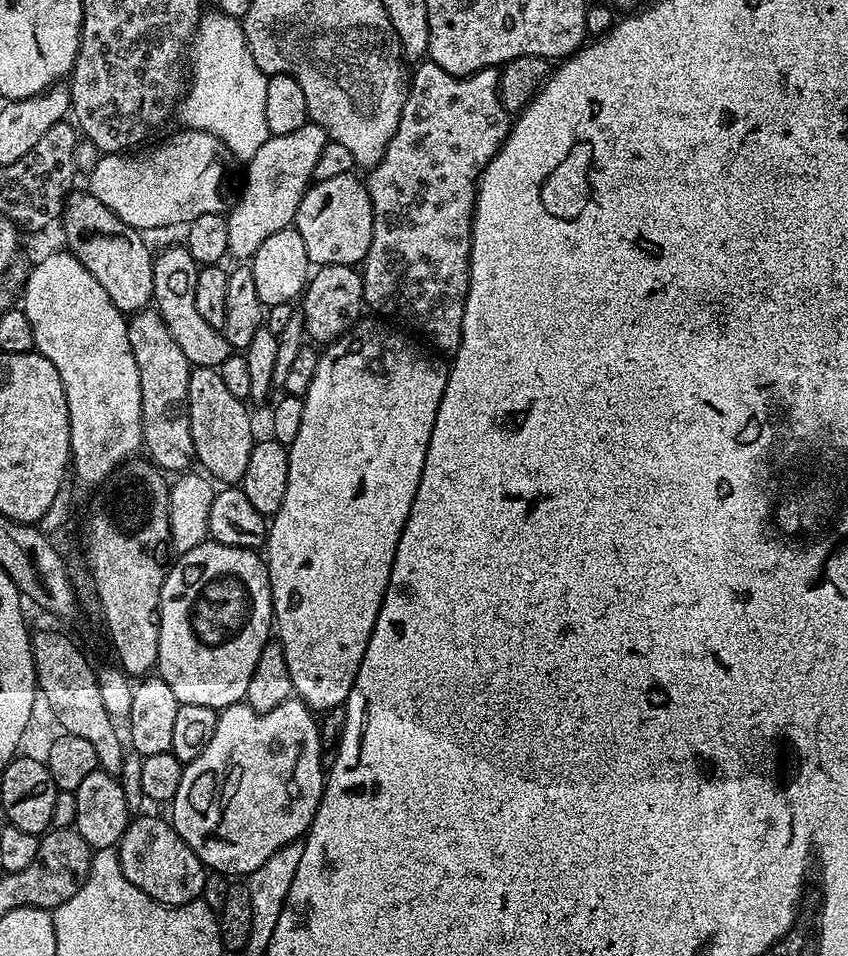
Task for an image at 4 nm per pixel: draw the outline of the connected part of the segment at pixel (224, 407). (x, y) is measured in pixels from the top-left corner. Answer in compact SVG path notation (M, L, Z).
M193 367L190 374L187 402L190 434L194 438L195 459L201 464L199 467L213 481L221 480L221 485L239 485L246 474L246 462L250 462L250 450L254 443L249 405L230 394L217 369L198 367Z

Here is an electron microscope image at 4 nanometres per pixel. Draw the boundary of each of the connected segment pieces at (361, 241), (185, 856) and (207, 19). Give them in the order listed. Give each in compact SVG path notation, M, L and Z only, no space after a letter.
M345 174L338 178L315 181L300 200L294 226L298 230L298 234L302 234L302 242L306 242L309 265L359 265L370 250L370 238L374 234L374 214L372 213L372 203L370 202L367 183L361 177L359 180L356 174Z
M137 815L129 823L118 845L120 869L126 882L134 882L142 894L160 904L189 904L203 890L206 875L204 863L197 858L194 850L190 850L190 846L186 846L167 819L144 815Z
M219 10L205 11L192 37L190 60L191 56L190 83L178 105L181 125L214 134L241 162L251 160L270 135L266 126L268 77L250 54L243 23Z

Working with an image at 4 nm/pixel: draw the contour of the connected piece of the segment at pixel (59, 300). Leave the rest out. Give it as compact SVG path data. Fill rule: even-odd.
M67 250L52 252L33 266L24 284L22 307L26 318L30 318L30 330L34 330L35 351L45 356L54 370L58 370L58 378L62 378L70 418L71 471L81 485L103 485L121 465L141 451L144 443L142 386L138 378L138 362L134 362L134 350L130 350L125 313L110 302L110 294L102 290L94 274L90 274L90 270L86 270L86 266Z

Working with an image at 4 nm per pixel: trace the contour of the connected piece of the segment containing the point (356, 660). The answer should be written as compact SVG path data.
M361 319L353 324L349 332L339 336L320 352L318 370L314 370L314 382L310 382L302 399L302 426L298 429L298 438L287 445L290 474L286 486L286 498L282 498L282 506L271 517L266 541L266 563L268 577L272 587L272 614L274 632L282 646L282 654L286 654L286 670L290 670L292 691L313 713L323 714L331 708L341 707L347 701L350 690L354 686L354 678L358 674L358 666L362 666L362 654L366 654L366 646L372 637L374 622L378 618L378 610L384 601L384 595L390 582L390 570L394 566L394 554L398 550L398 538L402 538L402 530L406 526L406 518L410 514L410 506L414 502L414 494L418 494L418 482L422 478L422 466L426 462L426 450L430 442L430 434L434 430L434 418L438 414L438 406L442 402L442 394L446 390L448 368L438 361L431 360L424 352L419 352L406 337L403 331L395 332L387 323L379 319Z

